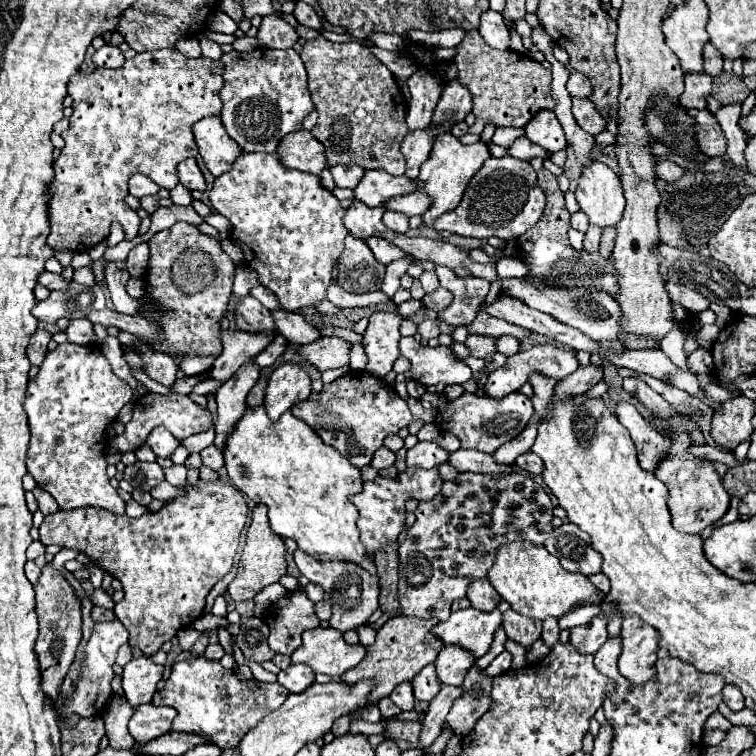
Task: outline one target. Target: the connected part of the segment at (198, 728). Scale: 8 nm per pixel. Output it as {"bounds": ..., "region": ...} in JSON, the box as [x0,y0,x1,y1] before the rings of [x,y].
{"bounds":[153,658,289,750],"region":[[[187,658],[181,662],[173,664],[171,676],[167,678],[163,690],[157,690],[153,696],[153,702],[161,702],[163,706],[173,706],[177,710],[177,718],[173,720],[173,730],[175,732],[197,732],[199,736],[207,736],[207,742],[217,744],[221,750],[223,748],[235,748],[241,740],[241,736],[253,728],[265,714],[271,710],[277,710],[289,692],[279,684],[267,684],[259,680],[241,680],[237,678],[235,670],[227,670],[221,666],[217,660],[207,660],[207,658]]]}

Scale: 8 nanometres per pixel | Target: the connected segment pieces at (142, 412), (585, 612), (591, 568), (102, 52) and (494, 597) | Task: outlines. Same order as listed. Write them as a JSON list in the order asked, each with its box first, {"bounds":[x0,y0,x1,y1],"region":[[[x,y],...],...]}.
[{"bounds":[111,394,213,454],"region":[[[143,394],[137,402],[135,402],[135,408],[133,408],[133,418],[131,422],[125,424],[125,432],[121,436],[115,436],[111,440],[111,446],[117,448],[121,454],[125,452],[135,452],[141,444],[145,444],[149,432],[157,426],[163,426],[167,428],[177,440],[185,440],[187,436],[193,436],[193,434],[199,434],[199,432],[205,432],[209,430],[213,424],[213,414],[209,412],[209,408],[203,408],[199,404],[195,404],[189,396],[185,394]]]},{"bounds":[559,606,599,630],"region":[[[581,606],[575,610],[571,610],[567,616],[563,616],[559,620],[559,628],[561,630],[571,630],[576,626],[587,624],[591,618],[595,617],[595,614],[599,614],[599,608],[595,606]]]},{"bounds":[545,524,601,576],"region":[[[563,524],[553,530],[553,536],[545,542],[549,554],[561,560],[561,566],[585,576],[601,572],[601,556],[591,548],[589,536],[575,524]]]},{"bounds":[93,44,125,68],"region":[[[105,44],[103,48],[99,48],[93,54],[93,62],[97,66],[101,66],[101,68],[119,68],[119,66],[123,66],[125,58],[123,58],[123,52],[117,46]]]},{"bounds":[467,578,501,612],"region":[[[485,578],[483,580],[475,580],[469,586],[467,598],[469,598],[471,606],[481,610],[481,612],[493,612],[497,608],[497,604],[501,602],[499,592],[495,592],[495,588],[491,588],[489,580],[485,580]]]}]

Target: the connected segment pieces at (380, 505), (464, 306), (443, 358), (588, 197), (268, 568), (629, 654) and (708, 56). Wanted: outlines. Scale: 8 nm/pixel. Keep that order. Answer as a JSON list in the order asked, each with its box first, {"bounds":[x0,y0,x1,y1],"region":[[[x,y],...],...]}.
[{"bounds":[351,468,443,556],"region":[[[407,468],[395,480],[379,476],[373,482],[363,482],[363,492],[351,496],[351,502],[359,509],[357,525],[361,525],[361,542],[369,546],[367,552],[373,556],[381,548],[381,544],[391,544],[397,540],[405,524],[405,500],[409,498],[431,500],[435,494],[439,494],[441,484],[443,480],[439,478],[437,468],[433,470]]]},{"bounds":[435,266,489,326],"region":[[[435,266],[435,274],[439,276],[439,284],[453,294],[453,302],[439,310],[439,320],[449,326],[469,326],[489,292],[489,282],[475,276],[461,278],[445,266]]]},{"bounds":[401,338,469,384],"region":[[[401,338],[401,356],[411,362],[411,380],[433,384],[463,384],[469,380],[469,366],[455,358],[449,346],[423,346],[415,338]]]},{"bounds":[575,162,625,228],"region":[[[591,162],[589,168],[579,178],[575,198],[581,212],[587,214],[589,224],[599,228],[617,226],[621,220],[625,198],[619,176],[603,162]]]},{"bounds":[227,504,287,602],"region":[[[257,504],[253,514],[251,514],[251,524],[247,528],[247,540],[245,540],[245,548],[241,554],[241,560],[237,564],[237,576],[235,580],[229,584],[227,594],[231,600],[235,602],[243,602],[243,600],[253,600],[255,594],[259,594],[265,586],[279,582],[279,578],[287,572],[287,560],[285,560],[285,544],[283,540],[271,532],[269,526],[269,518],[267,518],[267,506]]]},{"bounds":[619,616,657,684],"region":[[[625,616],[621,628],[621,656],[619,672],[633,684],[645,684],[655,676],[657,660],[657,640],[655,628],[639,620],[637,616]]]},{"bounds":[703,42,723,76],"region":[[[711,42],[705,44],[703,48],[703,60],[705,60],[705,72],[709,76],[717,76],[723,70],[723,58],[719,56],[719,52],[715,52],[715,46],[711,46]]]}]

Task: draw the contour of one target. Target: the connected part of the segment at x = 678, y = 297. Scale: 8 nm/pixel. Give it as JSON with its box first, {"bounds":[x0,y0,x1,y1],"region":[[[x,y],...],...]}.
{"bounds":[667,282,709,312],"region":[[[669,282],[667,286],[667,292],[669,292],[669,298],[673,304],[681,304],[683,308],[691,310],[691,312],[703,312],[709,308],[709,300],[705,296],[701,296],[699,292],[683,286],[683,284],[673,284]]]}

